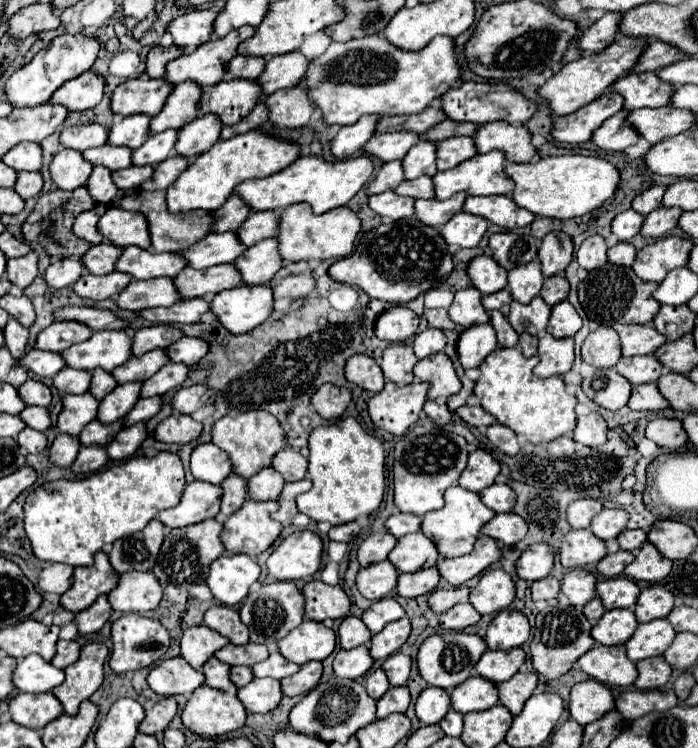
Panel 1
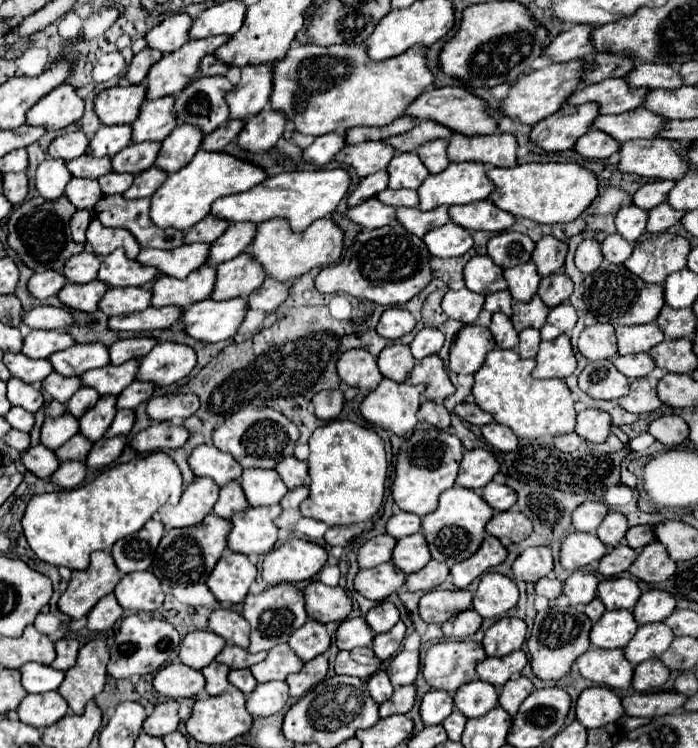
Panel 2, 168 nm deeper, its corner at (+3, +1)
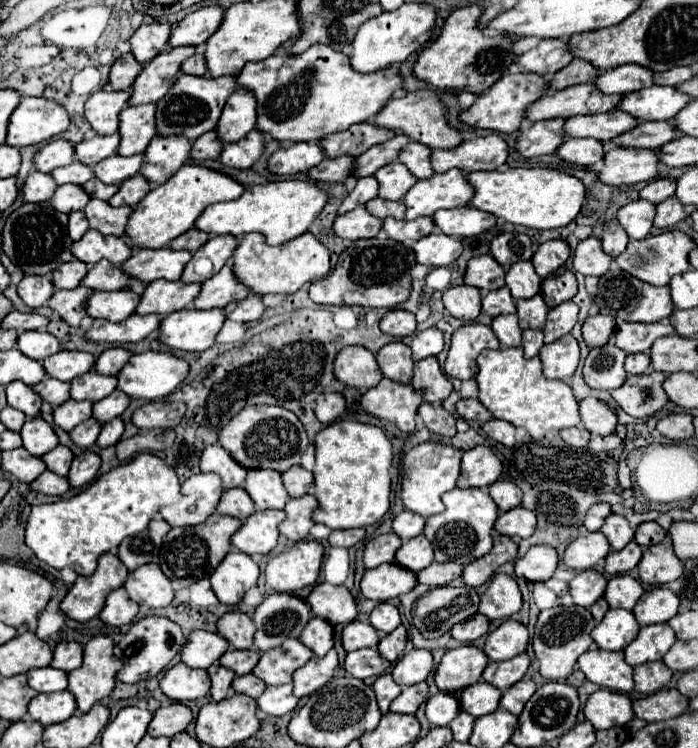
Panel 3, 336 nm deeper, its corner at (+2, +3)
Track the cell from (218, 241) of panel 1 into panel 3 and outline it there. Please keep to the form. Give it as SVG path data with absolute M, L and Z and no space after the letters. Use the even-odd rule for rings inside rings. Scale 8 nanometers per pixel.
M171 247L165 249L139 249L131 255L121 267L127 275L137 277L145 283L155 279L181 279L181 273L191 259L189 251L175 251Z

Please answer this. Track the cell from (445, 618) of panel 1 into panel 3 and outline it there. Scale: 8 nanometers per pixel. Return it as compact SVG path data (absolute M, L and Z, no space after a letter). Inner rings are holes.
M481 613L469 617L469 621L461 621L461 625L453 625L451 635L453 639L461 641L461 643L471 643L475 639L479 639L481 635L485 635L489 629L489 619L485 619Z

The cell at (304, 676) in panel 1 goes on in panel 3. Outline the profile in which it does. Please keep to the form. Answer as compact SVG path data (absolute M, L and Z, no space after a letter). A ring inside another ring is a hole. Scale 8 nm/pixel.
M331 649L325 657L313 657L311 661L307 661L303 667L299 667L293 673L293 683L295 683L293 693L297 697L315 693L319 687L323 687L333 677L337 663L339 661L337 661L335 649Z

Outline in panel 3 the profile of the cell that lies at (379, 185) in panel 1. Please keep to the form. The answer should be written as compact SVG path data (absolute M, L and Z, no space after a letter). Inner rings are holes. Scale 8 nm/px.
M369 175L369 177L359 177L355 189L353 189L353 191L345 197L345 201L341 203L339 215L343 215L343 213L347 213L347 211L351 211L351 209L355 209L355 207L359 207L359 205L363 205L363 203L367 203L367 201L373 199L373 197L377 197L377 179L375 179L373 175Z

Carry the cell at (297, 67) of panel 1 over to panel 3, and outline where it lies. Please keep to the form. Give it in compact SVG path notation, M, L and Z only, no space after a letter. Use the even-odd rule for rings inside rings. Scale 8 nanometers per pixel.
M237 87L231 95L229 101L225 103L225 109L219 119L219 137L225 143L237 141L245 137L257 123L257 101L253 101L253 93L249 89Z

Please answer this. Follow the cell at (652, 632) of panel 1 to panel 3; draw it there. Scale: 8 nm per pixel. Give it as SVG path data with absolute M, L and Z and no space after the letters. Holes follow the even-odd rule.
M669 625L641 627L637 637L625 647L625 661L631 667L663 659L669 647L675 643L675 633Z

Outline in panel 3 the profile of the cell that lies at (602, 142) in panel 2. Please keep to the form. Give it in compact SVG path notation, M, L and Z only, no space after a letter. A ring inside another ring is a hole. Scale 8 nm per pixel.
M567 137L565 143L557 149L557 153L567 163L575 163L575 165L583 165L583 167L593 165L605 157L603 143L597 139L589 139L589 137L581 137L581 139Z

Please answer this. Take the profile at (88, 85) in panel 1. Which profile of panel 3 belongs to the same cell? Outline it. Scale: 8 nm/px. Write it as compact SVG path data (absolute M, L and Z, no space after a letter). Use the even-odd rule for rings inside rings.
M23 97L7 129L7 145L23 147L49 141L69 127L67 109L47 97Z

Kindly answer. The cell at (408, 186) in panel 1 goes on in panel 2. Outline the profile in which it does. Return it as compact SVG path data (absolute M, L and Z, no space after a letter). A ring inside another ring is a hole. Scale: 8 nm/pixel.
M382 191L380 195L376 195L384 205L390 207L416 207L418 199L416 199L416 191Z

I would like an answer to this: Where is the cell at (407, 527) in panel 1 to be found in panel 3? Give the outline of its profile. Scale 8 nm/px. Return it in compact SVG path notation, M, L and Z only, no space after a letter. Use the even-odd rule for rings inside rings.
M403 511L399 513L395 519L393 519L393 531L403 539L411 539L411 537L417 537L423 533L423 527L425 527L425 517L413 513L413 511Z

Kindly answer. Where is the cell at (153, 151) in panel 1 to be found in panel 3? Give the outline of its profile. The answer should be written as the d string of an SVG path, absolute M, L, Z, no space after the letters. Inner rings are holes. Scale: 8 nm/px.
M143 153L133 155L133 157L113 155L113 157L107 157L105 161L99 161L97 165L93 165L93 171L95 171L95 177L101 179L103 183L119 185L125 179L129 179L129 177L139 173L143 159L145 159Z

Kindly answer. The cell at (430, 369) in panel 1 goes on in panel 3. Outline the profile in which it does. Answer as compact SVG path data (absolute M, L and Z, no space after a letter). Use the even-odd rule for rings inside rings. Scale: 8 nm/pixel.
M425 357L415 363L411 385L423 391L423 399L431 405L441 405L453 391L451 381L441 373L437 357Z

